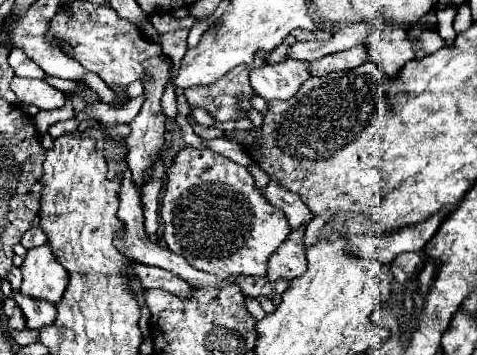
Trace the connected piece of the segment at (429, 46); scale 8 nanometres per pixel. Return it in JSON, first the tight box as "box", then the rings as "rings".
{"box":[419,28,443,54],"rings":[[[435,28],[425,30],[419,40],[421,40],[421,46],[423,46],[423,50],[425,50],[427,54],[433,54],[433,52],[437,52],[439,48],[443,48],[443,40],[441,40],[441,36],[439,36],[439,32],[437,32]]]}

